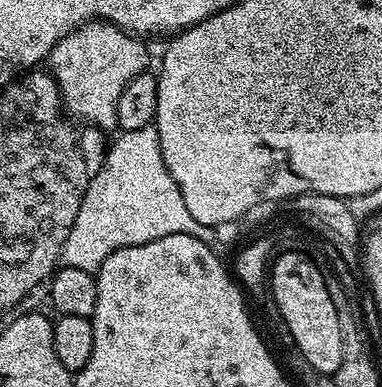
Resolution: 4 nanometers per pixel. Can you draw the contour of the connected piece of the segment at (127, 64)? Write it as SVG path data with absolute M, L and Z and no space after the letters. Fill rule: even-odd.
M90 20L62 38L49 52L47 68L61 91L64 111L97 128L116 129L119 94L123 94L123 86L150 67L144 42L108 20Z

